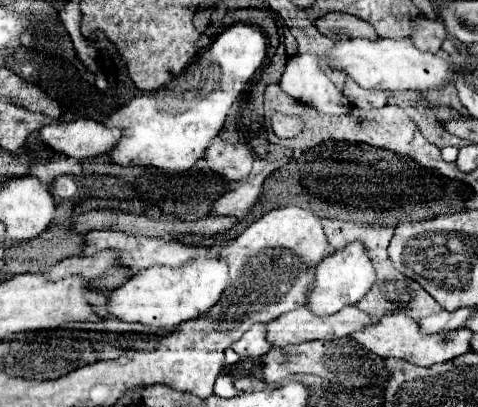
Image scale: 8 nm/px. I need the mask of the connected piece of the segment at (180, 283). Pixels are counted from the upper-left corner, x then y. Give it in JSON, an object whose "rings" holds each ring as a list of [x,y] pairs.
{"rings":[[[200,260],[180,268],[156,266],[140,270],[126,284],[112,290],[108,310],[112,312],[112,316],[124,322],[142,322],[172,330],[182,322],[196,320],[208,314],[220,302],[228,286],[230,276],[228,276],[228,264],[224,260]]]}

